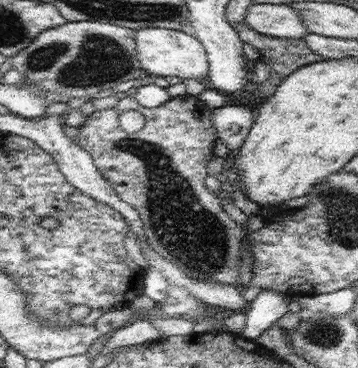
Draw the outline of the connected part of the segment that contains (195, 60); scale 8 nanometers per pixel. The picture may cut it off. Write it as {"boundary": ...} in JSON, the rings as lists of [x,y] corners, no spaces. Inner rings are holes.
{"boundary":[[[141,28],[134,34],[136,52],[140,64],[150,75],[178,76],[181,79],[188,77],[193,79],[207,78],[209,62],[204,46],[194,35],[185,34],[181,30],[169,28]]]}

